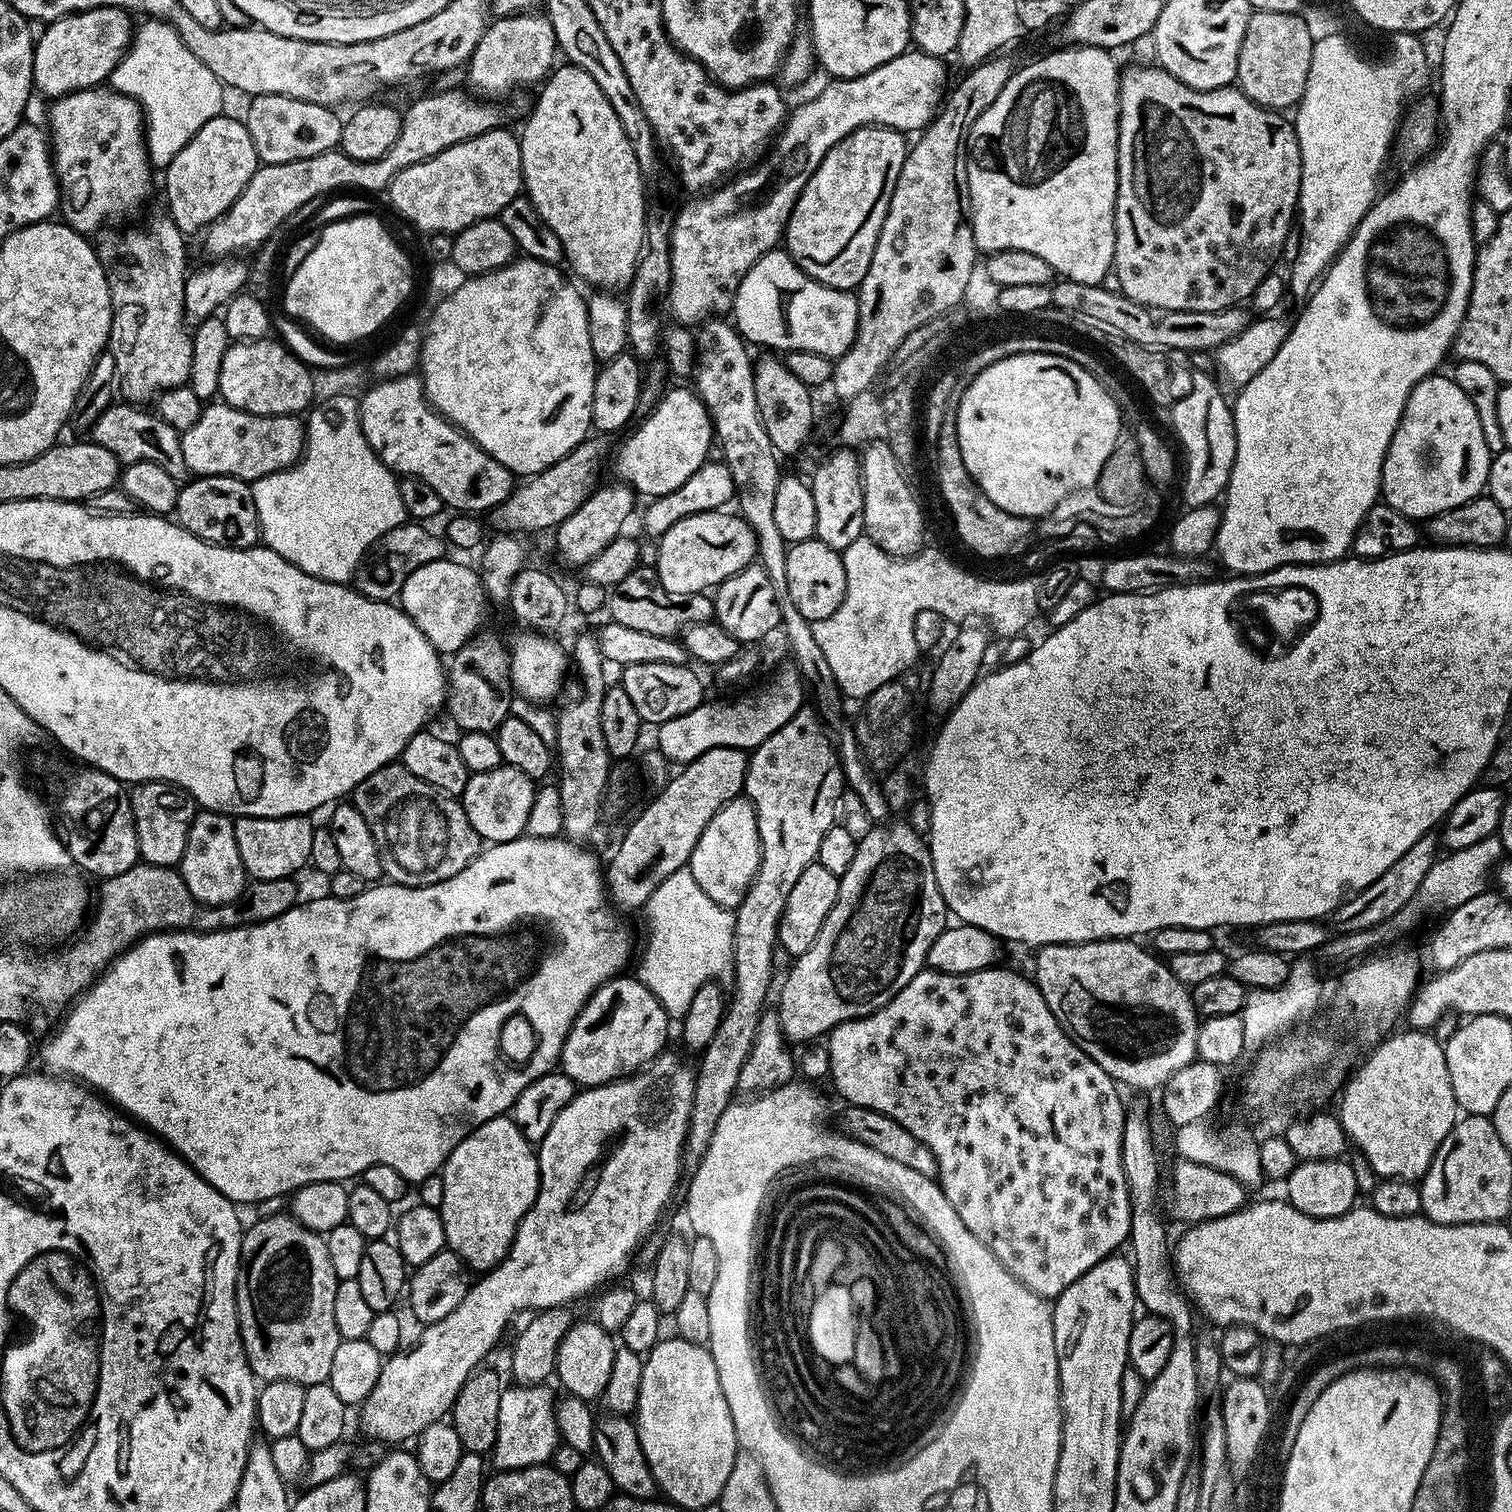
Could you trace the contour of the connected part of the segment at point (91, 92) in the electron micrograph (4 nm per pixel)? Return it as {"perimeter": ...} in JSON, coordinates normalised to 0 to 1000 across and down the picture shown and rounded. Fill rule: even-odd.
{"perimeter":[[[71,57],[53,58],[46,63],[39,63],[31,69],[33,97],[36,101],[37,119],[40,122],[40,136],[38,138],[42,147],[50,153],[63,155],[69,150],[71,146],[87,140],[98,132],[101,127],[102,112],[98,106],[95,96],[95,75],[93,69]]]}

